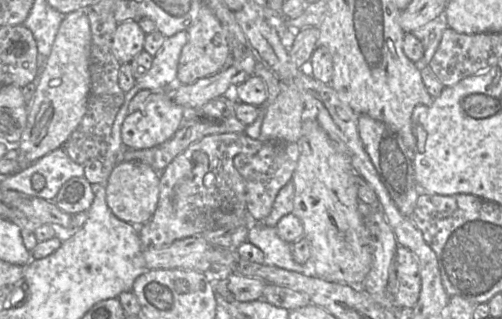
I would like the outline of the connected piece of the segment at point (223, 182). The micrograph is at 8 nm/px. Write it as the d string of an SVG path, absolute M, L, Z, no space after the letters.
M223 133L203 137L193 143L160 173L159 201L155 212L148 222L151 247L163 248L177 240L203 233L219 227L219 217L223 214L235 214L248 217L246 210L246 186L243 177L234 166L237 155L253 156L264 145L259 139L252 139L245 133Z

